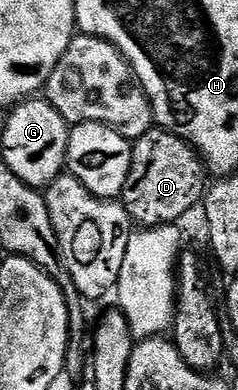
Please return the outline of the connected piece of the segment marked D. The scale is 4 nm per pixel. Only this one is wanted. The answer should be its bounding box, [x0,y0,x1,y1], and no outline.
[119,129,207,228]

